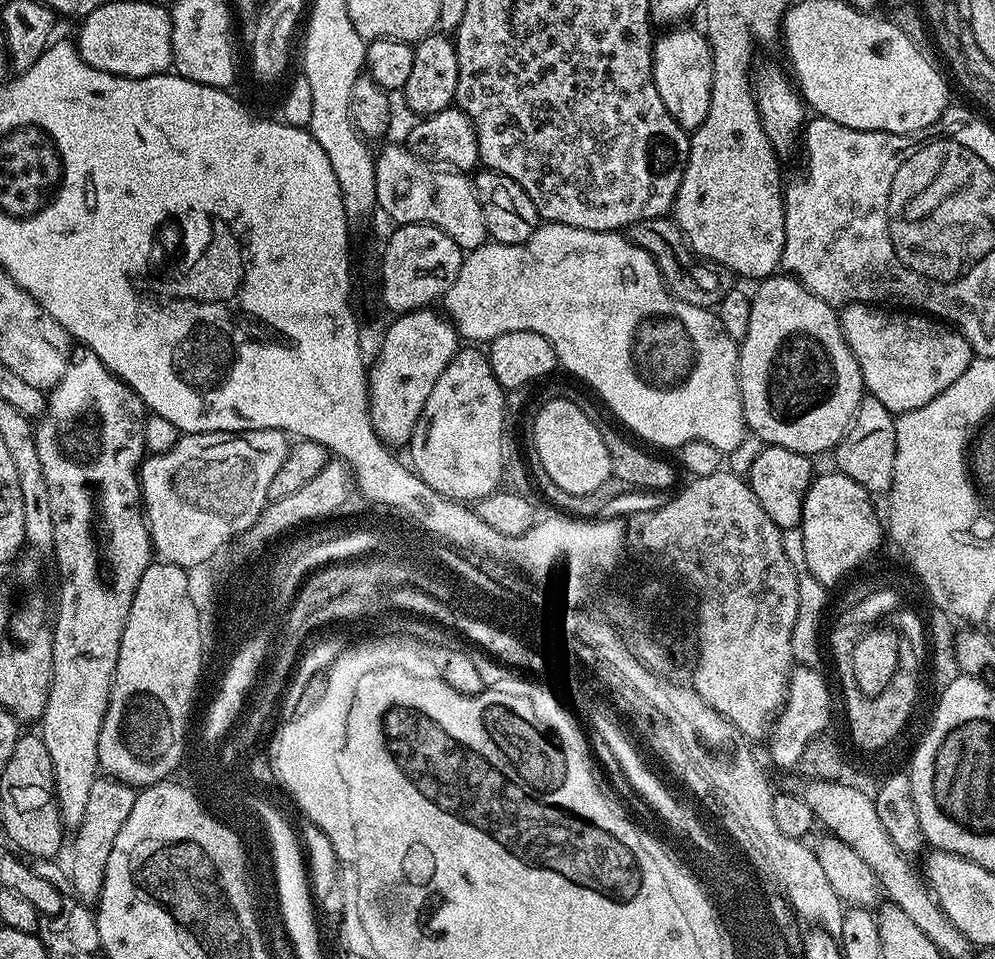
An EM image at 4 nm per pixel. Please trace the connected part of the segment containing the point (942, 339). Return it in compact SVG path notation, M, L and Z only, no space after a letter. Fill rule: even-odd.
M845 304L839 309L838 315L842 334L862 370L867 395L878 398L878 402L882 402L882 406L886 406L886 410L893 414L918 410L918 406L926 406L930 398L938 398L938 394L954 383L974 359L970 342L966 342L961 332L927 314L889 310L884 306L870 304Z

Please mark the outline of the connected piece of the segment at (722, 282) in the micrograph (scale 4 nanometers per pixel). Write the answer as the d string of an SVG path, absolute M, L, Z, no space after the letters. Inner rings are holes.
M675 219L639 220L637 224L631 225L630 239L632 243L652 255L668 291L690 306L715 309L720 299L734 286L733 273L727 268L705 262L694 255Z

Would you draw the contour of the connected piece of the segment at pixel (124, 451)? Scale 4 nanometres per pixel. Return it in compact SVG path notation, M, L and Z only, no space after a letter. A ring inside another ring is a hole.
M80 346L69 355L66 374L54 385L46 396L46 421L48 424L37 423L36 449L38 462L42 462L42 474L46 478L46 486L50 490L50 511L54 517L54 546L52 552L56 556L56 568L60 571L60 601L54 604L54 623L52 624L52 686L48 689L46 710L38 722L38 735L46 742L46 750L50 750L52 773L56 779L56 805L60 808L60 818L65 829L74 830L82 822L82 814L86 814L86 801L90 799L90 786L98 779L100 763L98 762L98 734L102 730L102 718L106 714L106 706L112 689L114 670L118 666L118 650L122 646L122 630L126 626L126 618L130 614L130 606L134 602L134 594L138 590L138 582L148 565L153 563L152 540L148 537L148 524L144 521L144 509L140 499L140 478L138 469L145 459L144 422L146 409L142 398L126 382L117 378L107 366L90 349Z

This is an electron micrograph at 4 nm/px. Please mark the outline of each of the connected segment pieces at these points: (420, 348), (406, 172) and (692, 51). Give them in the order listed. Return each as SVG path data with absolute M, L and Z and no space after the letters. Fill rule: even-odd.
M431 307L417 308L415 312L406 312L395 317L396 320L385 332L382 332L380 347L375 353L376 361L371 361L368 374L368 409L376 435L389 446L407 445L412 438L412 431L426 406L426 398L430 398L430 390L434 390L434 382L450 366L450 362L461 351L462 337L456 331L447 315Z
M392 144L377 153L376 203L393 225L430 224L449 234L465 252L480 248L488 238L483 208L473 181L463 173L433 166L403 145Z
M676 26L665 36L657 35L652 45L652 77L666 110L685 130L695 130L706 122L712 93L712 47L703 31Z

